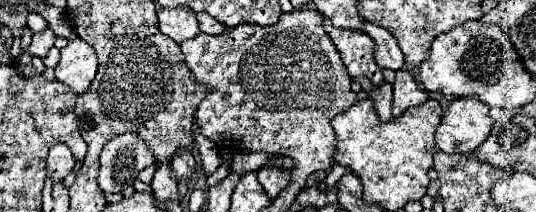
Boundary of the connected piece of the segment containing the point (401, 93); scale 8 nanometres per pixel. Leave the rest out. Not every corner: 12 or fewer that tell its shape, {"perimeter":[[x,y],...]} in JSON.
{"perimeter":[[396,71],[392,113],[424,105],[428,93],[418,87],[412,73]]}

